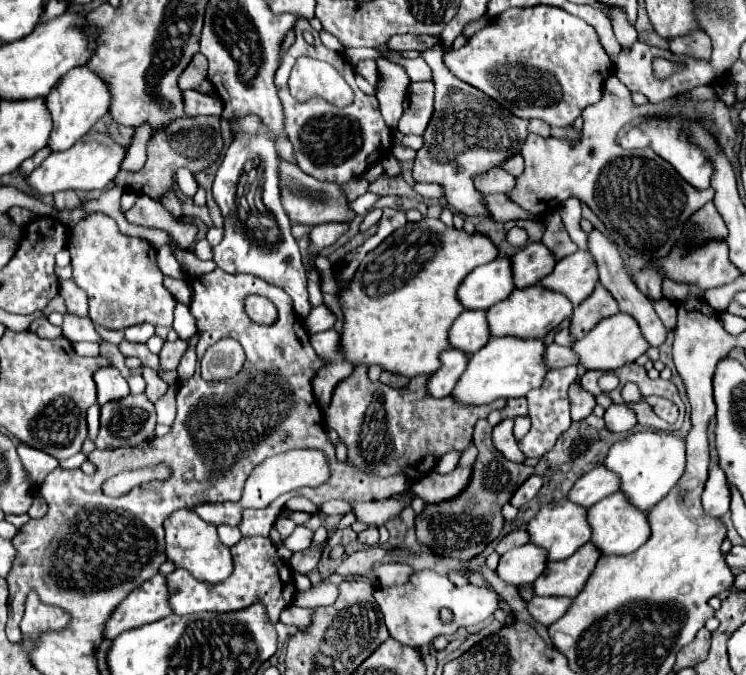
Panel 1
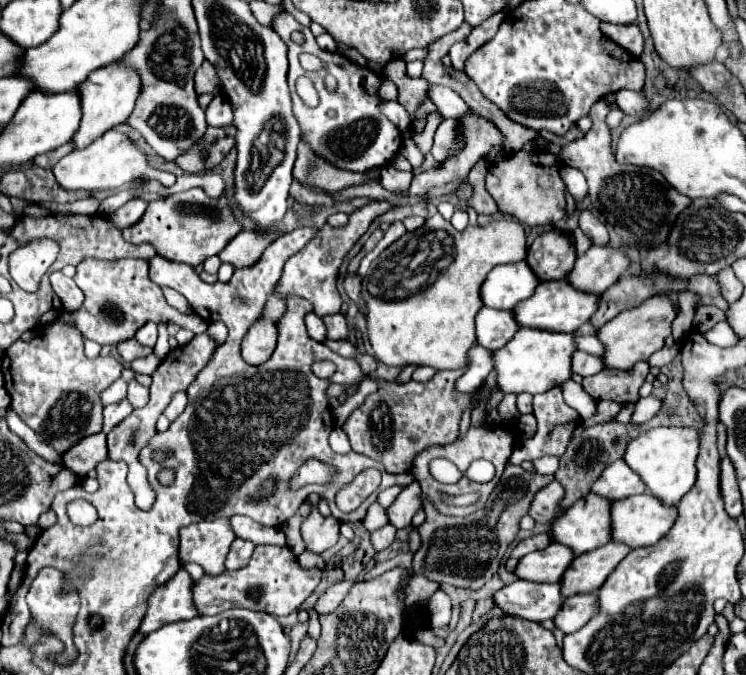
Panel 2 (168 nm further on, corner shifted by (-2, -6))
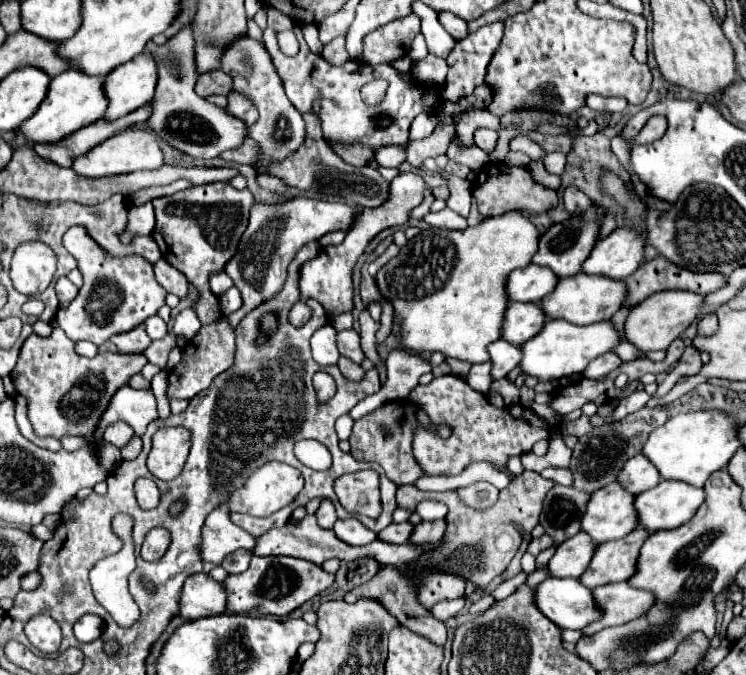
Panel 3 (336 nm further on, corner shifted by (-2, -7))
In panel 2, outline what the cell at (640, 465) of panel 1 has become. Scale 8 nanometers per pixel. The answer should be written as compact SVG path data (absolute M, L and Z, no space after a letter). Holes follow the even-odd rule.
M656 427L656 429L650 429L650 431L642 433L634 441L630 441L630 445L626 449L626 455L624 455L624 461L642 477L642 481L646 483L646 487L652 495L656 495L658 499L662 499L668 505L678 505L680 499L696 483L698 451L700 451L700 431L698 429L694 429L694 427Z

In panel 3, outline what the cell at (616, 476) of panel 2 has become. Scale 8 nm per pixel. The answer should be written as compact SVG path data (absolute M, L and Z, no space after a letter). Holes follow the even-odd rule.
M636 454L618 472L616 482L624 490L628 490L630 494L636 496L638 492L654 488L660 482L660 476L658 476L658 470L650 464L650 460L646 460L642 454Z

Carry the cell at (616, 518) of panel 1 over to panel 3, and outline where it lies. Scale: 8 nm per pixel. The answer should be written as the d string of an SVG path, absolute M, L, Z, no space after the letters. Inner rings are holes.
M660 480L656 488L646 490L634 498L638 526L650 534L678 528L694 516L702 500L702 488L692 488L676 480Z

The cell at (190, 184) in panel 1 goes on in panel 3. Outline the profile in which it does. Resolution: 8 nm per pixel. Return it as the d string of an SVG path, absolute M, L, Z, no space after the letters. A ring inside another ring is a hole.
M124 130L96 144L86 154L78 156L72 164L72 170L84 178L104 178L104 176L118 176L136 170L158 170L160 166L162 166L162 152L158 148L156 138L142 130Z

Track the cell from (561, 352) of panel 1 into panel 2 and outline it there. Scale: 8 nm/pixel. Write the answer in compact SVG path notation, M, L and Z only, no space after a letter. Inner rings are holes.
M576 351L572 357L572 373L578 373L582 377L590 377L596 375L598 371L602 371L606 365L602 365L602 357L598 355L590 355L586 351Z

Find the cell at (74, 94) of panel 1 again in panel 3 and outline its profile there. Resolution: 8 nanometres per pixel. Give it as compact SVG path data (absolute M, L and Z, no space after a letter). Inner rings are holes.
M148 52L138 54L136 58L114 68L104 80L108 108L102 118L118 120L140 106L146 106L154 96L156 78L156 64Z

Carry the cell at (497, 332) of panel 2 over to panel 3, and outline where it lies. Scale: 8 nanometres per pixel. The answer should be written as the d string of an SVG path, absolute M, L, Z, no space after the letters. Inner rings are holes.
M510 304L502 318L502 338L510 344L522 344L530 340L530 336L538 334L538 328L544 324L542 312L538 312L536 304Z

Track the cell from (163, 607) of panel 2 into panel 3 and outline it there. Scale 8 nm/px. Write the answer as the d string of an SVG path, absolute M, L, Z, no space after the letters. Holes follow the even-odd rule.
M192 574L182 586L178 616L184 620L216 616L224 612L224 604L226 596L220 582L214 582L206 574Z

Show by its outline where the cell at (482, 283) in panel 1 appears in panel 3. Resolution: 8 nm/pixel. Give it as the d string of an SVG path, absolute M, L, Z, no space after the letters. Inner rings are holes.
M528 264L526 268L518 268L508 274L506 298L508 302L538 302L554 290L556 282L558 278L550 268Z

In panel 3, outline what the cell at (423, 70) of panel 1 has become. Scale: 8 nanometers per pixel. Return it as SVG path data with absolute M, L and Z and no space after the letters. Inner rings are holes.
M479 128L474 133L475 144L488 154L494 150L497 140L497 132L490 129Z

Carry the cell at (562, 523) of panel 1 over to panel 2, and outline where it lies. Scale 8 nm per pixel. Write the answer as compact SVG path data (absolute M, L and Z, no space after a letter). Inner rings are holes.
M584 495L554 523L554 541L572 547L576 555L602 547L610 541L610 507L612 499Z

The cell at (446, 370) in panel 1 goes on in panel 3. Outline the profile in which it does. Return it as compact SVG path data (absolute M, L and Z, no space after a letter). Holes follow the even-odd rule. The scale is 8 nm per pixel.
M502 338L488 346L488 354L492 362L490 374L494 380L504 378L514 366L518 366L518 346L506 344Z

